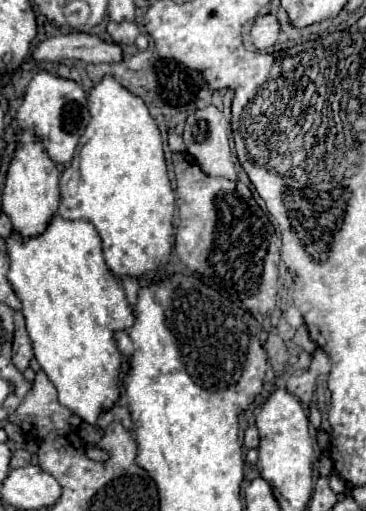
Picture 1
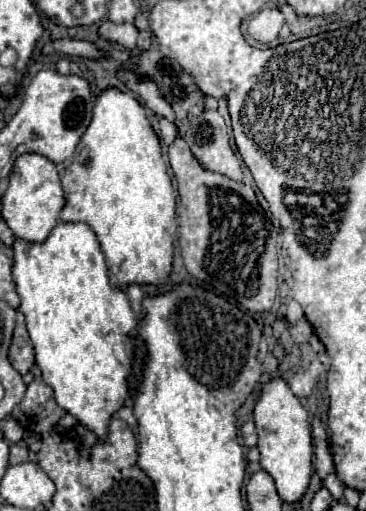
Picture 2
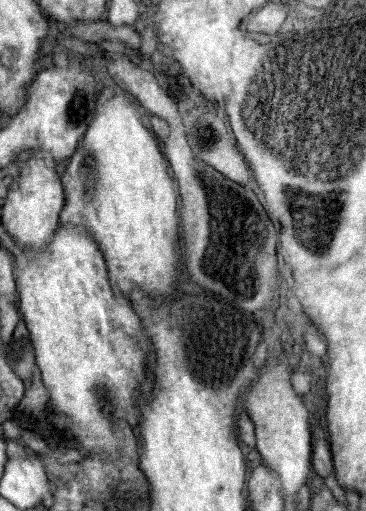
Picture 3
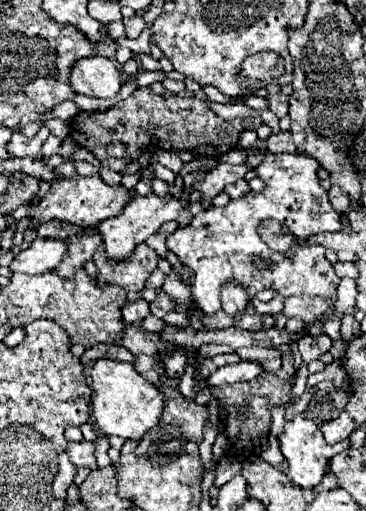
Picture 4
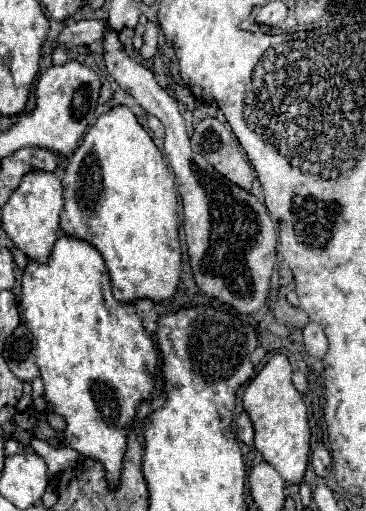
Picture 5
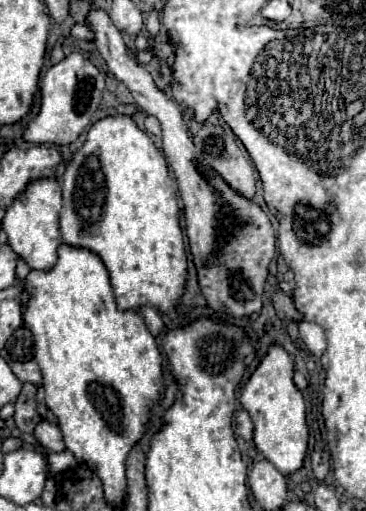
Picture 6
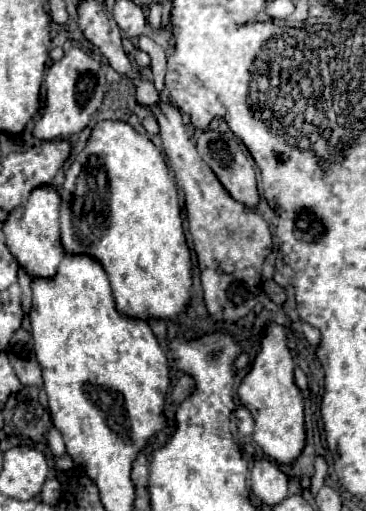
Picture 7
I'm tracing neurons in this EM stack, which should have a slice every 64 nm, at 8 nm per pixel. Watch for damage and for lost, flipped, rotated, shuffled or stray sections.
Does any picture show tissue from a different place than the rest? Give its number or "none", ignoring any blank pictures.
4

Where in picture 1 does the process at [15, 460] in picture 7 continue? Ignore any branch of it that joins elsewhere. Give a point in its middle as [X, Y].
[27, 488]

